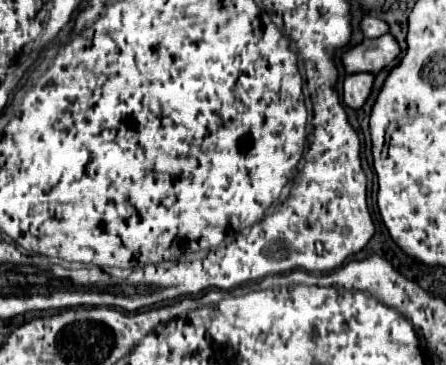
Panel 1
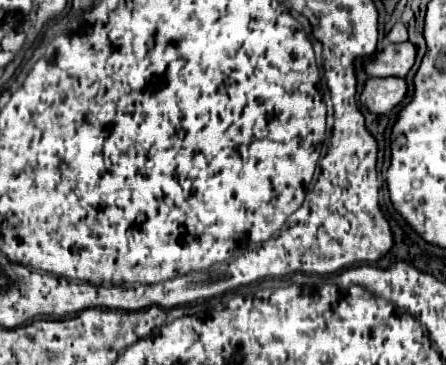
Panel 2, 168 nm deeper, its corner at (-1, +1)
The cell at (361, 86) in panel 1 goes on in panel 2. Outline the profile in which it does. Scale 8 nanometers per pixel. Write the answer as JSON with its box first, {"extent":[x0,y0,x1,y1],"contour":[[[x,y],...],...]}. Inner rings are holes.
{"extent":[360,78,408,114],"contour":[[[370,78],[360,96],[362,104],[374,114],[386,114],[404,102],[408,84],[404,78]]]}

